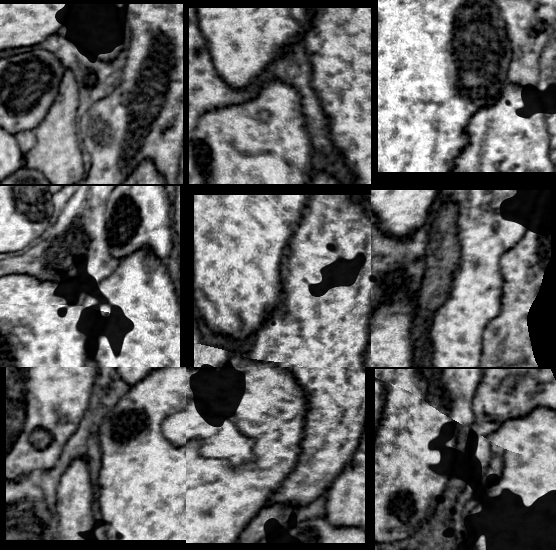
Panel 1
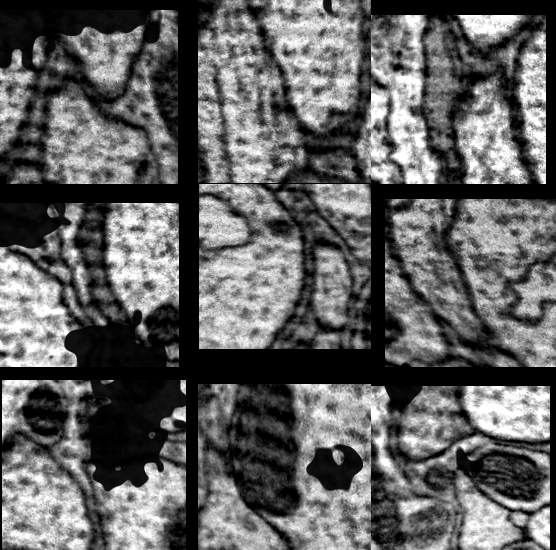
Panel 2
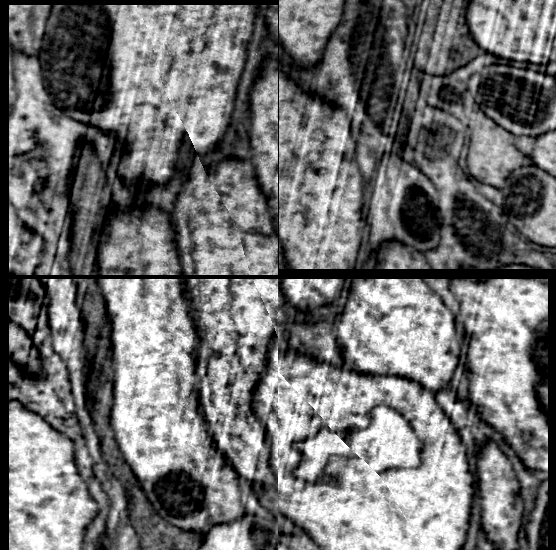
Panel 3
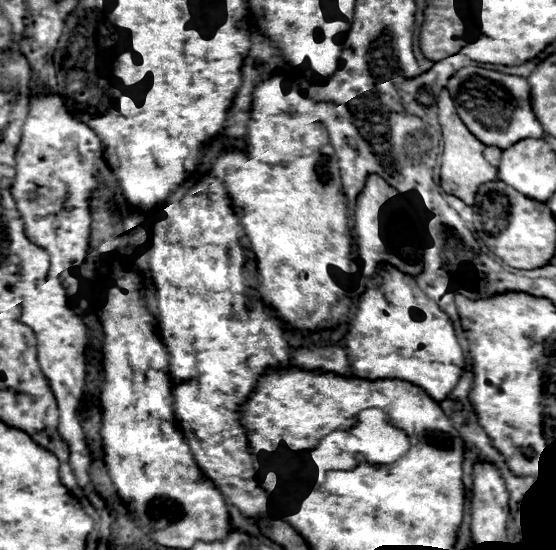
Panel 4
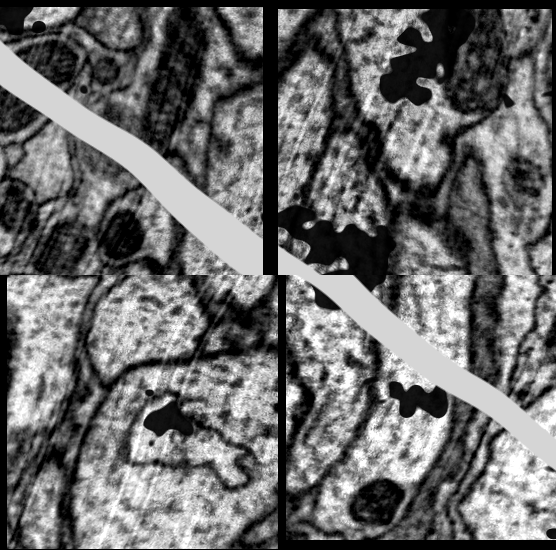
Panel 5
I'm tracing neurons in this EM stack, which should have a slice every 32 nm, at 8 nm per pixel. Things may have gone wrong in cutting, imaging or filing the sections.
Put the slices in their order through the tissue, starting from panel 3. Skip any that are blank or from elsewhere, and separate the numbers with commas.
3, 5, 2, 4, 1

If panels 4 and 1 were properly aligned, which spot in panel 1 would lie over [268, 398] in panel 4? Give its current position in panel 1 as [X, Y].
[283, 386]

